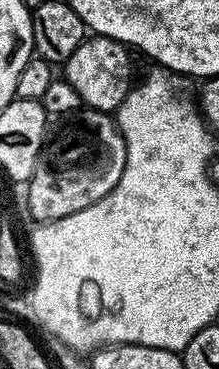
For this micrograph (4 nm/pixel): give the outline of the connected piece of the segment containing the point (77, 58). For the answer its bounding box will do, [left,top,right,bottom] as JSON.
[61,36,133,116]

